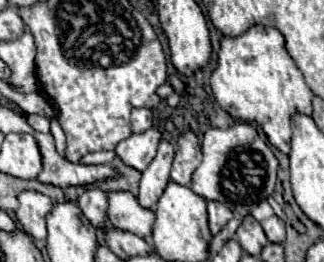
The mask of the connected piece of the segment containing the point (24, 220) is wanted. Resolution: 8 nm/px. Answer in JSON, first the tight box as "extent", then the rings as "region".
{"extent":[16,190,52,240],"region":[[[24,190],[18,194],[18,210],[16,210],[16,222],[22,226],[26,234],[30,234],[34,240],[46,238],[46,214],[50,212],[52,200],[36,190]]]}

